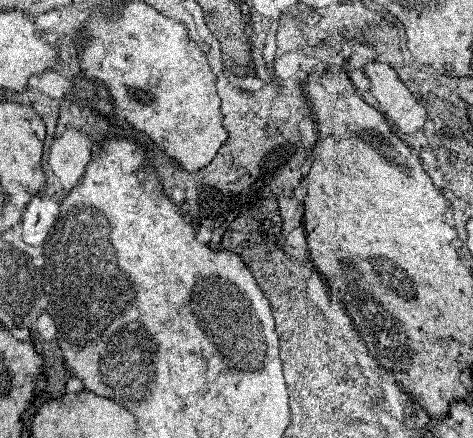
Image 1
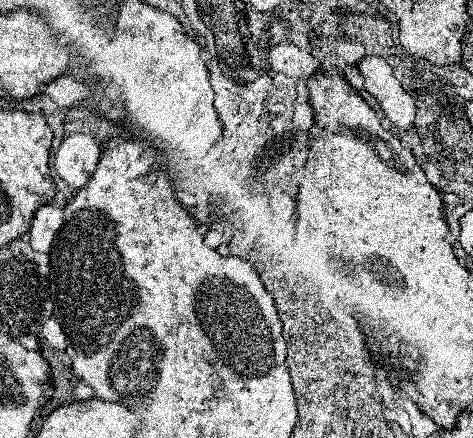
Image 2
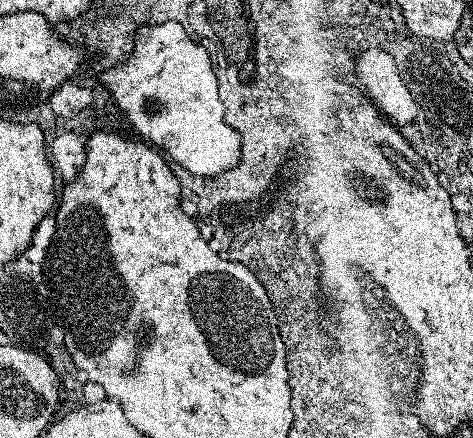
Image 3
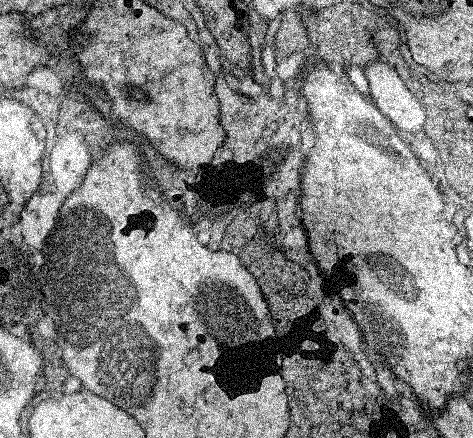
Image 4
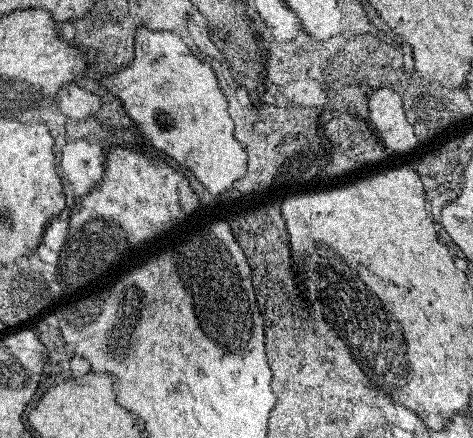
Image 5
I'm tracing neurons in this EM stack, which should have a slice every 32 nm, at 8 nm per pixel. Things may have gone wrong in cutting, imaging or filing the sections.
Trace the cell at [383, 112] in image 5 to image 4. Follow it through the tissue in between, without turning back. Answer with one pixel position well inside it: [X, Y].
[392, 97]

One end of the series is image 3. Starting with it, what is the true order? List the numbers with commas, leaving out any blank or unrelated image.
3, 5, 2, 1, 4

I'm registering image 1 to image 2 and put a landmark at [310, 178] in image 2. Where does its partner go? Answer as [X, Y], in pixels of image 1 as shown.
[317, 184]

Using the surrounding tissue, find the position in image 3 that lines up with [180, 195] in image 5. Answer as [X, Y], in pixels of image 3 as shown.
[152, 174]

